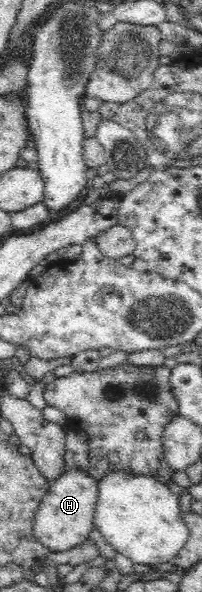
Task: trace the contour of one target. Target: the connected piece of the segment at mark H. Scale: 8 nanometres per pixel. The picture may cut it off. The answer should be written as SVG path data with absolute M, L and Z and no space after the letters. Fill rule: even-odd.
M64 472L51 483L40 501L34 519L34 537L52 553L64 552L89 541L89 532L94 528L98 491L97 481L86 472Z

